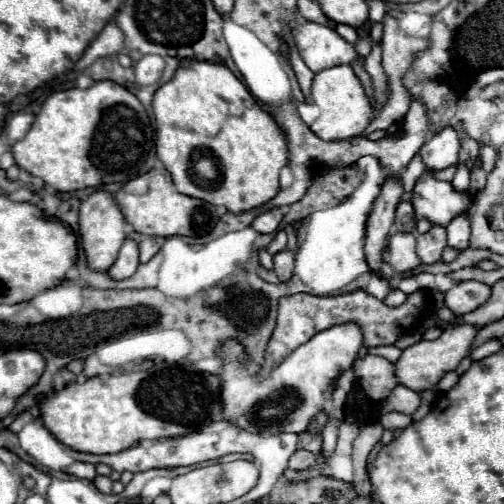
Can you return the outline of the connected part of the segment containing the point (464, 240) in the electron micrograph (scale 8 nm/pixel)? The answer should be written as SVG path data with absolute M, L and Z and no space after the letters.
M458 216L454 218L448 226L448 246L462 252L468 248L468 238L470 238L470 224L466 220L466 216Z

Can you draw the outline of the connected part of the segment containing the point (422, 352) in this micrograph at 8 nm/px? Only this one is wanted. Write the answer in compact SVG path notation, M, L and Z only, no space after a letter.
M458 324L454 328L448 328L442 332L442 336L438 340L420 340L412 346L408 346L406 350L402 350L402 356L398 358L398 362L394 364L396 366L396 378L402 386L410 388L410 390L434 390L438 380L450 372L450 370L456 370L456 366L460 364L460 360L464 356L470 354L470 344L474 340L474 334L478 330L470 324Z

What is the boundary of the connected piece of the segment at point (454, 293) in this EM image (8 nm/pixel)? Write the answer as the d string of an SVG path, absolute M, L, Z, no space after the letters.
M458 282L456 286L452 286L446 294L446 306L456 314L462 316L466 312L472 312L474 308L482 306L486 300L490 298L490 286L480 284L480 282Z

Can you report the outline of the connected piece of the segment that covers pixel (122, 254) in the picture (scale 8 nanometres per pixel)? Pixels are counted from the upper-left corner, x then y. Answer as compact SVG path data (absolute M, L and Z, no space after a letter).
M126 240L118 252L118 260L108 270L108 276L112 280L126 280L130 278L138 268L138 246L132 240Z

